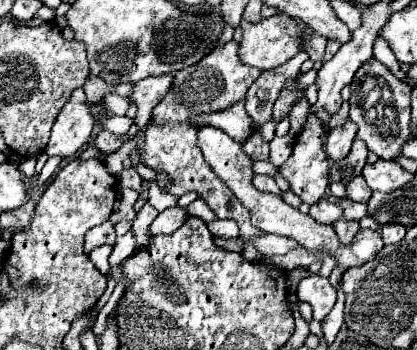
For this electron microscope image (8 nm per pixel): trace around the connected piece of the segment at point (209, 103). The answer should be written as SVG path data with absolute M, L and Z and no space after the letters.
M231 40L209 52L195 66L183 68L173 74L171 92L167 92L167 96L157 104L157 108L153 108L151 126L146 131L145 148L143 152L138 149L138 153L144 165L149 166L151 170L167 174L167 192L175 196L195 192L201 200L205 200L205 204L215 212L217 218L235 220L243 238L255 238L261 234L261 230L251 226L251 214L247 212L247 208L243 208L243 204L233 196L233 192L223 184L223 180L213 176L211 166L203 162L203 154L197 146L197 130L203 128L203 124L191 122L191 116L221 112L241 102L245 98L247 88L261 76L257 68L239 64L237 50L239 44Z

